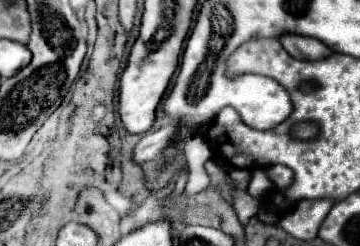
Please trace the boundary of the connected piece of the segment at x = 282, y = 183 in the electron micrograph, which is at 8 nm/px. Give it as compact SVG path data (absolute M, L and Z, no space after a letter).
M269 165L269 167L265 167L265 173L277 189L283 189L283 187L291 185L291 169L287 169L283 165Z

